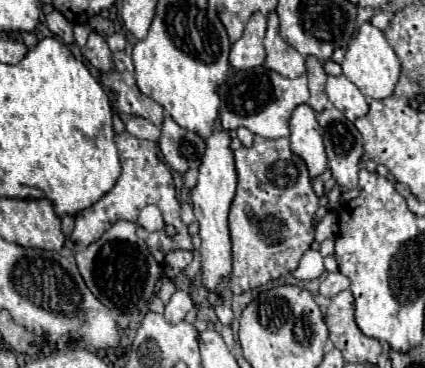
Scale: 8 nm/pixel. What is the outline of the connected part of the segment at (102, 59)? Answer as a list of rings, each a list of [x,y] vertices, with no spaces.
[[[92,33],[88,39],[88,45],[82,49],[82,55],[90,61],[92,67],[96,67],[102,73],[110,73],[114,69],[114,61],[112,61],[112,51],[108,49],[104,37],[100,37],[98,33]]]

